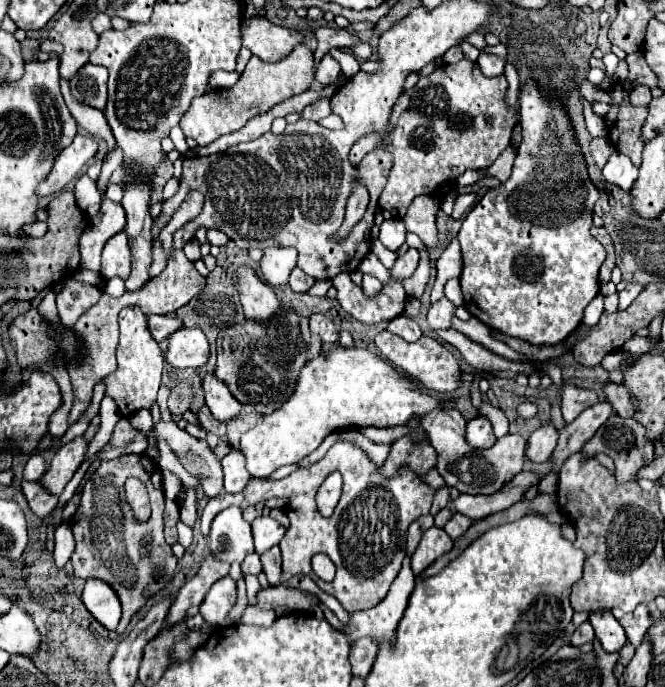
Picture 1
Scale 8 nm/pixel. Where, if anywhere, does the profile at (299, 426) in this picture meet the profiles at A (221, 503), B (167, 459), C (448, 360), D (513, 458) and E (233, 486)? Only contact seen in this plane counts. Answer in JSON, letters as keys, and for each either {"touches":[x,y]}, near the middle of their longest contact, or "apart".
{"A":"apart","B":"apart","C":{"touches":[399,370]},"D":{"touches":[431,410]},"E":{"touches":[245,462]}}

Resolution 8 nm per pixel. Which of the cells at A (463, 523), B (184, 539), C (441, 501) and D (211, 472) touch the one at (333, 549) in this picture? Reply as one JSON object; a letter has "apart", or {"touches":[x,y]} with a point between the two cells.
{"A":"apart","B":"apart","C":{"touches":[432,501]},"D":"apart"}

